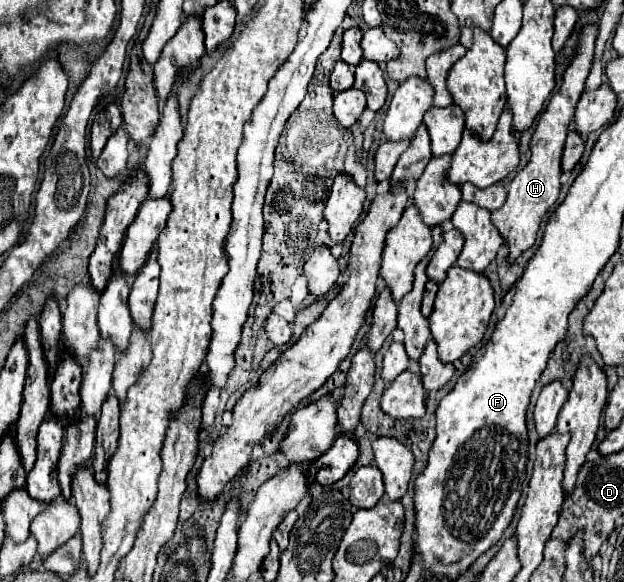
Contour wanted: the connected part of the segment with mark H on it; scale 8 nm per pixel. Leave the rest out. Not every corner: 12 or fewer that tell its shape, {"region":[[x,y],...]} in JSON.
{"region":[[584,28],[492,224],[512,264],[560,194],[560,152],[594,60]]}

